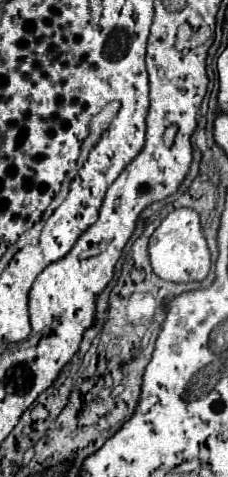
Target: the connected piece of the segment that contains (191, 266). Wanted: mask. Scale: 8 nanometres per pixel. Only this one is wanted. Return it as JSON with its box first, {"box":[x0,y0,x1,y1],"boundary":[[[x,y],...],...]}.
{"box":[148,208,212,282],"boundary":[[[178,208],[170,212],[152,234],[148,250],[156,276],[166,282],[202,282],[210,274],[212,258],[202,234],[200,216],[190,208]]]}

